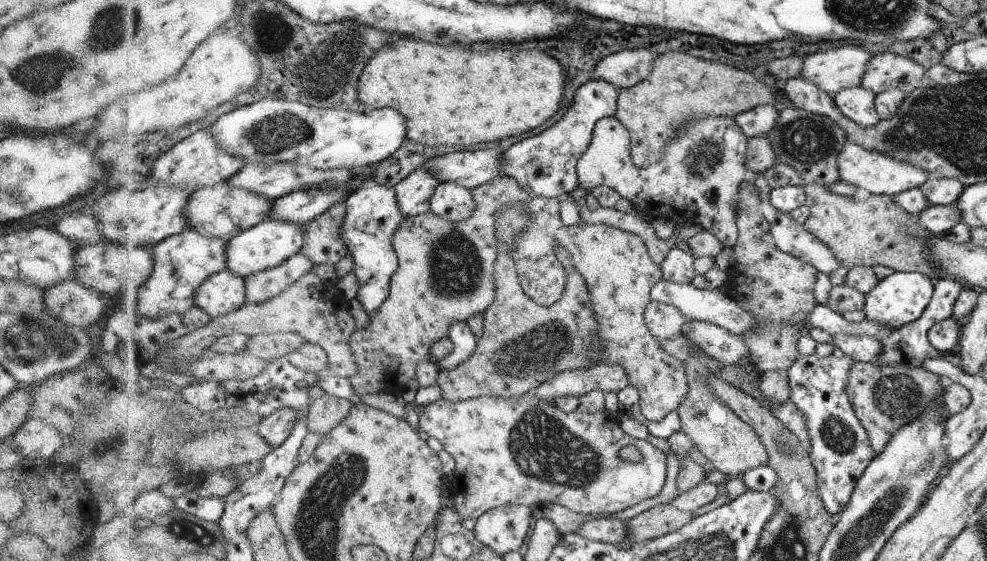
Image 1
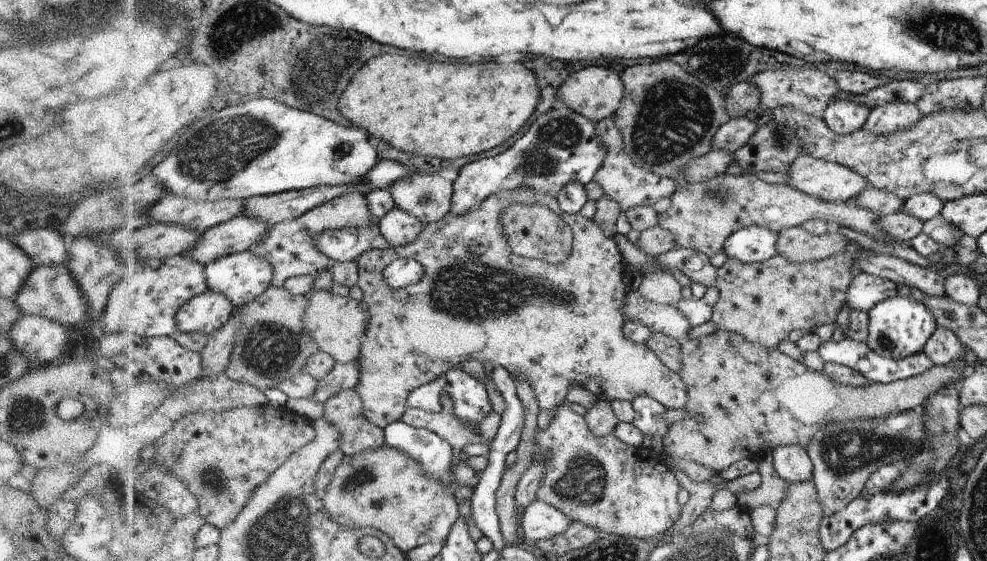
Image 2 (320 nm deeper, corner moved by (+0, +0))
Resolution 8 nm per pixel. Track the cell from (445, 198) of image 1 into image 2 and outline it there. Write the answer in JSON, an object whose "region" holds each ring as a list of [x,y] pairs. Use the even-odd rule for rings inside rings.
{"region":[[[416,170],[388,190],[396,206],[424,225],[438,222],[451,211],[454,184],[427,170]]]}

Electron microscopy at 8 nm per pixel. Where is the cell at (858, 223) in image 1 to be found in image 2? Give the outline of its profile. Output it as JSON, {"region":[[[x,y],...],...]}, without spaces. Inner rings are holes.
{"region":[[[804,227],[782,229],[775,242],[777,254],[790,262],[807,263],[834,256],[839,249],[850,248],[836,228],[822,236],[813,235]]]}

